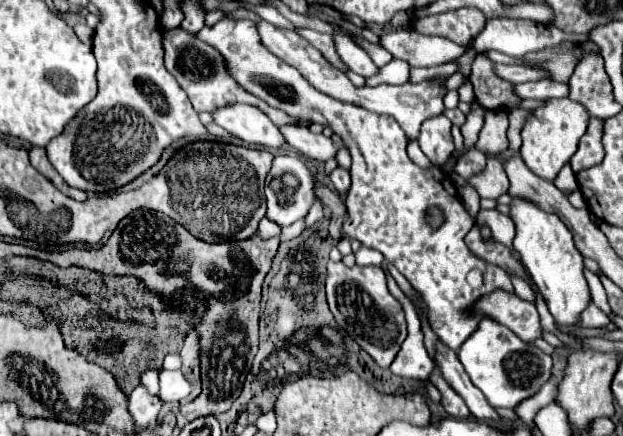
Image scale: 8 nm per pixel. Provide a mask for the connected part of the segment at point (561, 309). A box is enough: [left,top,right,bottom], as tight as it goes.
[511,198,591,326]

